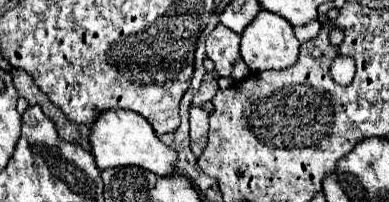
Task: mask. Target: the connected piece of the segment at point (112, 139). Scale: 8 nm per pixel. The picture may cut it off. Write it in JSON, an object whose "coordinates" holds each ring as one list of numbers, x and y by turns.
{"coordinates":[[105,110,91,124,91,154,95,156,95,164,99,170,119,168,119,166,139,166,157,176,171,176,175,172,177,152,167,148,153,132,149,122,137,112,129,110]]}

